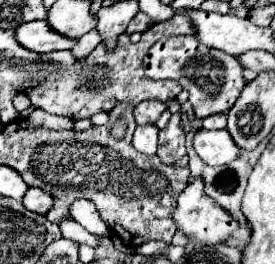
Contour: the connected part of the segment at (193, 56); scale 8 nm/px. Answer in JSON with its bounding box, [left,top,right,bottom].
[145,36,247,118]

